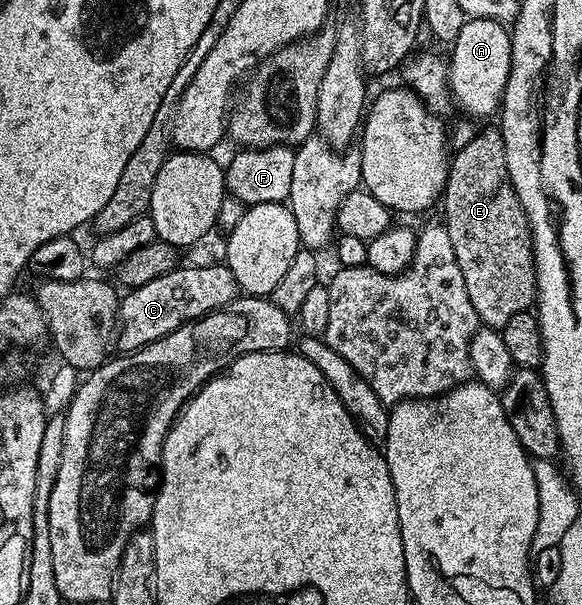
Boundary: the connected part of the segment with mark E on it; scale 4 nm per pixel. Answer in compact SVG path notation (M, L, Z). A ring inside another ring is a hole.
M499 127L484 128L480 133L473 135L465 144L459 145L455 149L448 166L448 180L444 184L444 195L442 205L444 204L443 223L448 225L450 242L454 242L454 258L458 258L458 270L462 270L462 282L466 282L466 294L470 294L470 303L474 305L474 310L478 314L481 325L486 328L495 328L503 330L506 322L514 318L514 314L529 311L536 302L536 263L532 253L532 230L528 226L528 215L518 202L518 194L512 188L510 174L506 170L506 150L504 149L504 139L500 133Z

